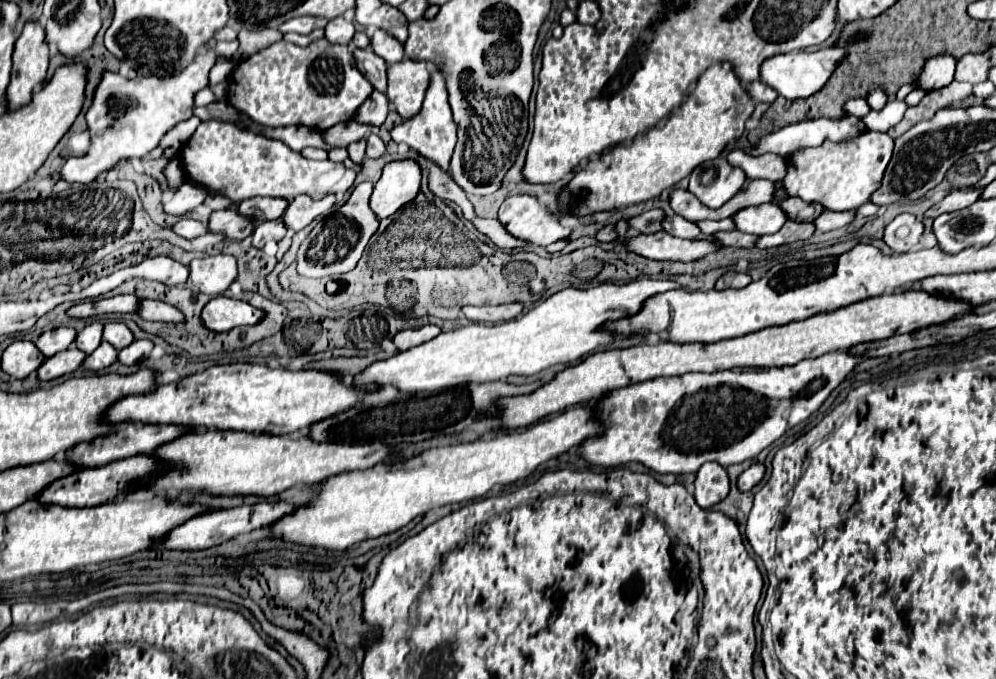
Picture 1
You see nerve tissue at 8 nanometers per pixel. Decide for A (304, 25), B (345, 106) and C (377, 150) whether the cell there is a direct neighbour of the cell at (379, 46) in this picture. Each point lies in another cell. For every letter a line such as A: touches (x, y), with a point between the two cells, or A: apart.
A: apart
B: apart
C: apart

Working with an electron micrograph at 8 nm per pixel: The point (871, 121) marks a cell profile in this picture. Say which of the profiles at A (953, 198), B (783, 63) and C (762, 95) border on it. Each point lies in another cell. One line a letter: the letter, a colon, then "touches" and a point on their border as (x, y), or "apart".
A: apart
B: apart
C: apart

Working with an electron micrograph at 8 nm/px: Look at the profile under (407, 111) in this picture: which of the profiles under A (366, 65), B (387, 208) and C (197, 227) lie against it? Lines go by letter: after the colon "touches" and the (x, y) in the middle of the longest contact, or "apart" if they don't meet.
A: touches (386, 79)
B: apart
C: apart

